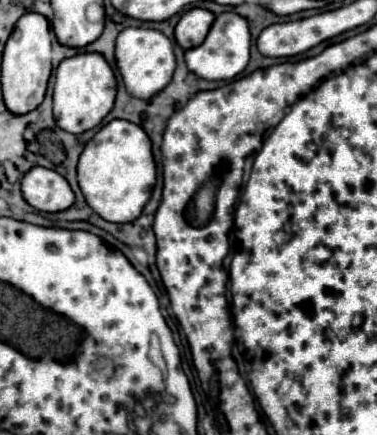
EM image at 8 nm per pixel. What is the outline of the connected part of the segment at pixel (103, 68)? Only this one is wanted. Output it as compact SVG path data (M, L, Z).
M86 52L72 58L66 58L56 68L54 76L54 118L56 124L70 132L82 134L98 126L104 116L112 110L116 98L116 78L102 54Z

